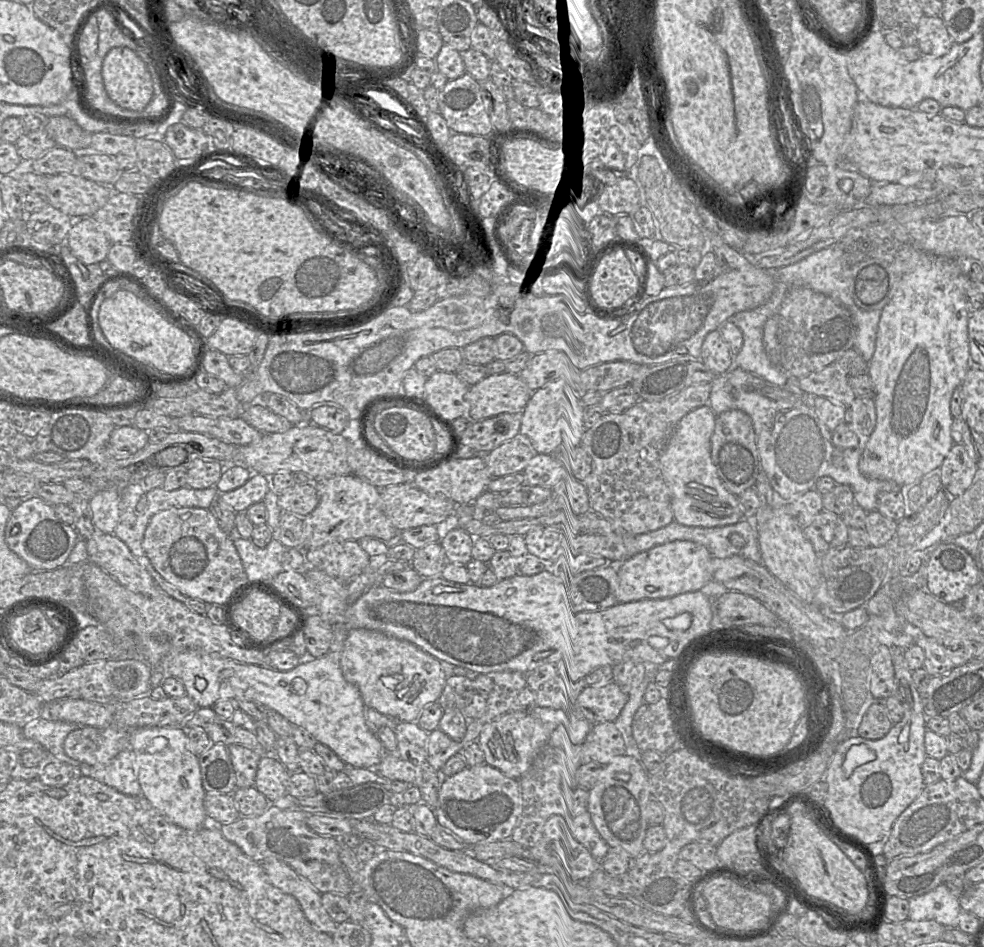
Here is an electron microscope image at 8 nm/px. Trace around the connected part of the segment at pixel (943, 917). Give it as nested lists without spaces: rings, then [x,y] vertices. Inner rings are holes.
[[[942,884],[923,895],[908,899],[909,920],[934,920],[947,928],[958,927],[960,895],[964,888]]]

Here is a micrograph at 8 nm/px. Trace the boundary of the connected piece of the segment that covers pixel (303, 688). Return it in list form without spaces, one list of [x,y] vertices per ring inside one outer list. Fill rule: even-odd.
[[[334,628],[334,642],[330,652],[312,661],[302,661],[289,671],[277,671],[266,666],[241,663],[198,651],[184,651],[168,655],[158,667],[163,669],[166,675],[180,679],[185,686],[186,695],[199,708],[212,707],[219,700],[247,700],[262,704],[283,716],[293,725],[308,732],[318,743],[329,747],[347,766],[375,768],[384,755],[383,745],[367,726],[366,707],[358,689],[343,676],[340,666],[342,648],[343,643],[336,644]]]

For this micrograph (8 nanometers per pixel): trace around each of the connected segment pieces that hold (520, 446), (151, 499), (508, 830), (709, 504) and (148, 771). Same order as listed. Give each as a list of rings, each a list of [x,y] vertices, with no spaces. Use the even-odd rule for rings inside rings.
[[[518,434],[483,457],[491,478],[522,473],[537,454],[529,439]]]
[[[140,484],[118,486],[120,486],[120,517],[113,535],[121,539],[129,547],[132,554],[149,573],[155,571],[161,578],[163,578],[152,566],[142,547],[144,533],[149,521],[158,512],[171,508],[209,509],[212,503],[218,498],[219,491],[215,486],[206,489],[193,489],[184,486],[173,491],[167,491],[163,488],[155,488],[148,492],[145,492],[145,489]]]
[[[488,764],[467,766],[454,775],[442,777],[438,802],[433,810],[438,825],[450,830],[469,845],[510,839],[523,812],[519,779],[509,778]]]
[[[702,406],[687,413],[677,424],[660,459],[662,474],[671,492],[674,521],[685,526],[718,527],[736,524],[745,518],[744,508],[738,496],[724,487],[711,459],[711,436],[715,429],[716,417],[709,406]]]
[[[180,726],[145,727],[130,732],[128,748],[134,754],[141,795],[170,822],[195,830],[205,824],[206,811],[198,755],[188,749],[186,731]]]

